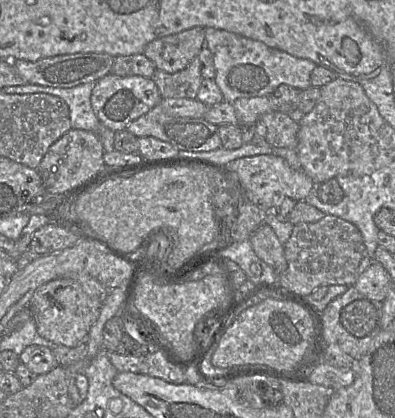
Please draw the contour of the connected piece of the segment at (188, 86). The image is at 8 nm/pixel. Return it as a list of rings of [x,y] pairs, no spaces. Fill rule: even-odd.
[[[196,56],[184,69],[175,73],[156,70],[151,79],[157,85],[163,99],[197,99],[203,80],[200,59]]]

